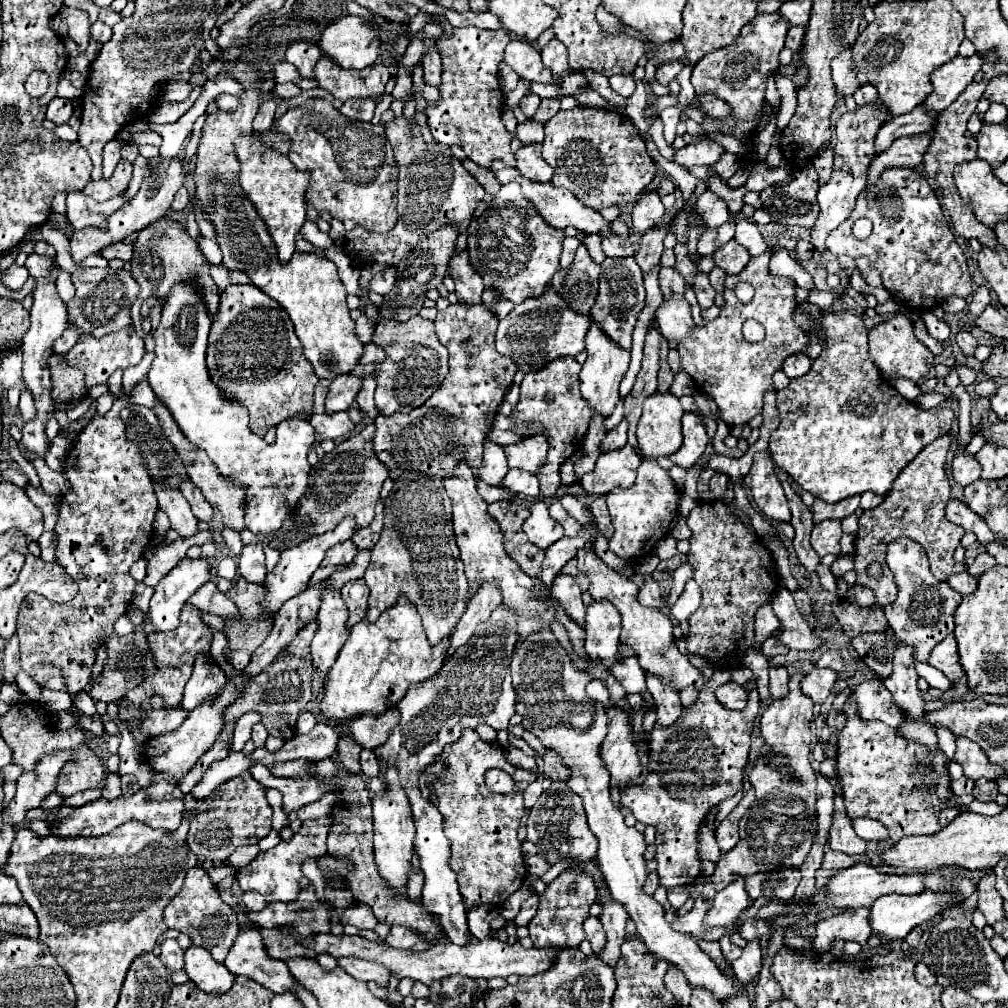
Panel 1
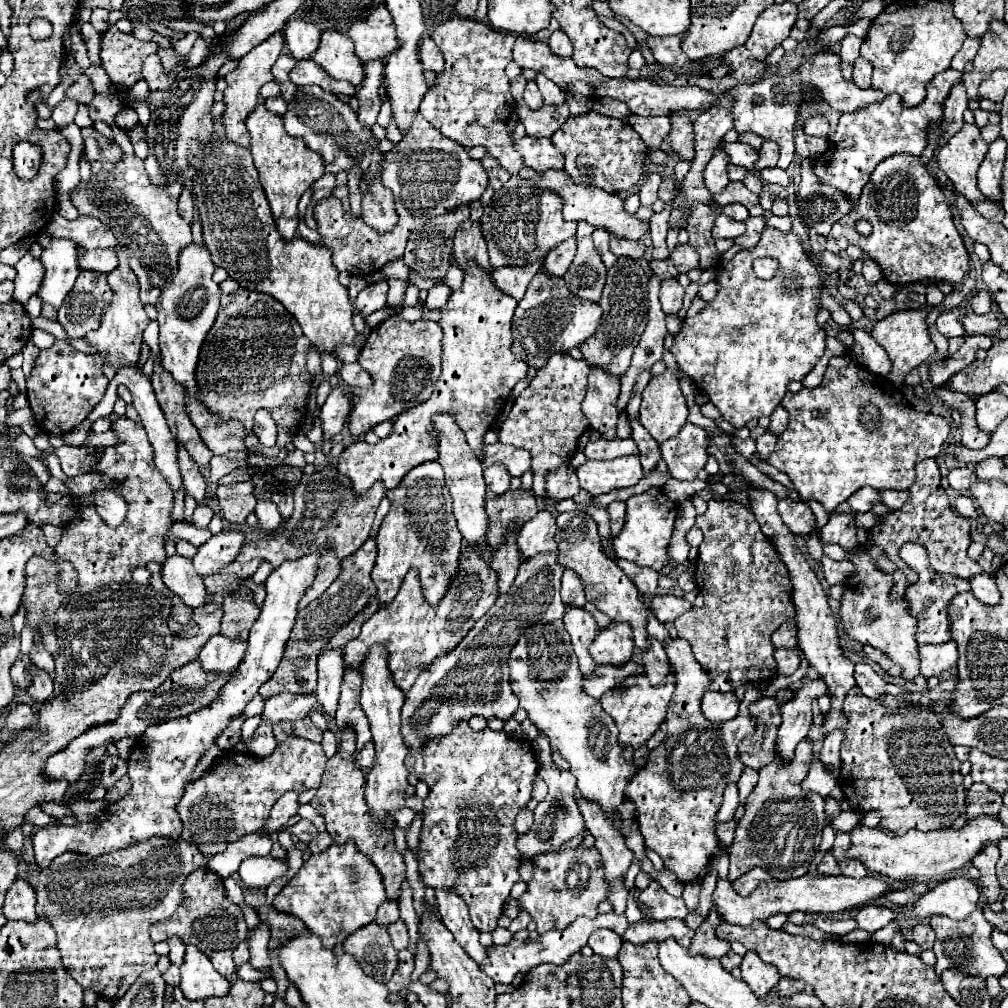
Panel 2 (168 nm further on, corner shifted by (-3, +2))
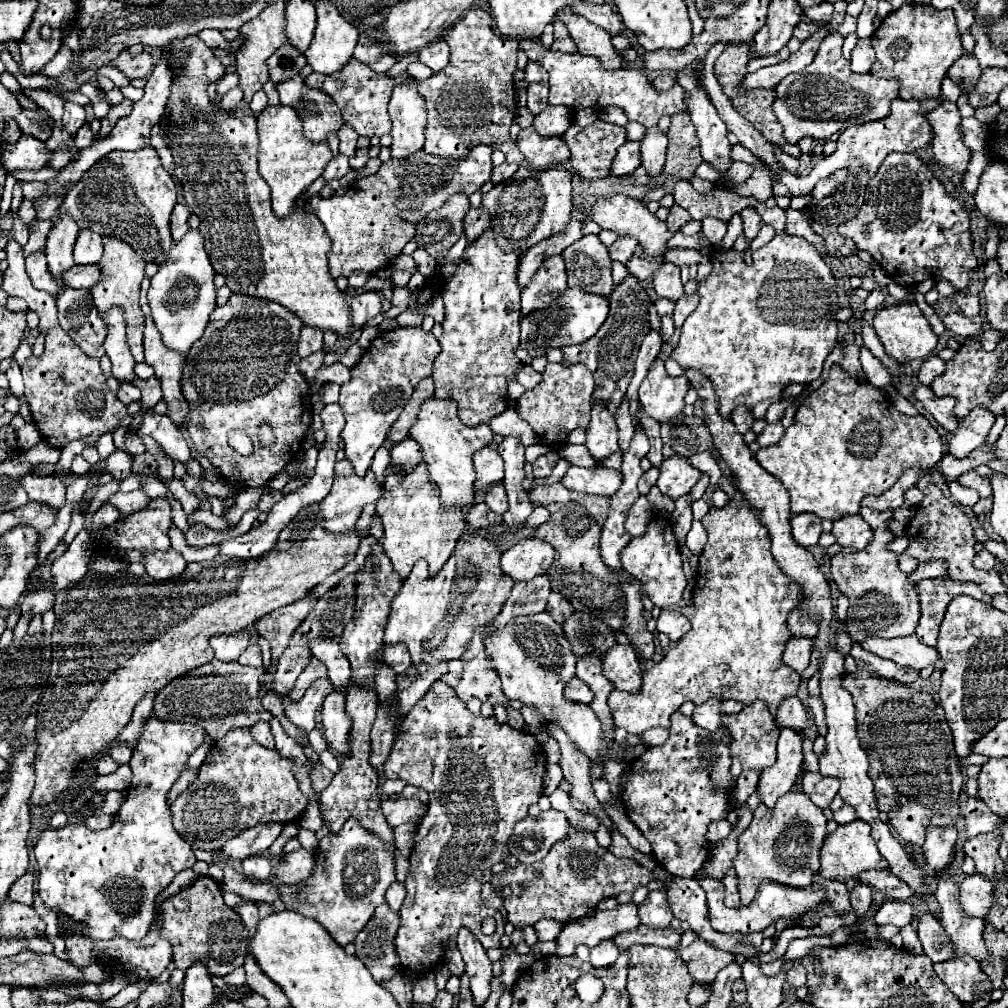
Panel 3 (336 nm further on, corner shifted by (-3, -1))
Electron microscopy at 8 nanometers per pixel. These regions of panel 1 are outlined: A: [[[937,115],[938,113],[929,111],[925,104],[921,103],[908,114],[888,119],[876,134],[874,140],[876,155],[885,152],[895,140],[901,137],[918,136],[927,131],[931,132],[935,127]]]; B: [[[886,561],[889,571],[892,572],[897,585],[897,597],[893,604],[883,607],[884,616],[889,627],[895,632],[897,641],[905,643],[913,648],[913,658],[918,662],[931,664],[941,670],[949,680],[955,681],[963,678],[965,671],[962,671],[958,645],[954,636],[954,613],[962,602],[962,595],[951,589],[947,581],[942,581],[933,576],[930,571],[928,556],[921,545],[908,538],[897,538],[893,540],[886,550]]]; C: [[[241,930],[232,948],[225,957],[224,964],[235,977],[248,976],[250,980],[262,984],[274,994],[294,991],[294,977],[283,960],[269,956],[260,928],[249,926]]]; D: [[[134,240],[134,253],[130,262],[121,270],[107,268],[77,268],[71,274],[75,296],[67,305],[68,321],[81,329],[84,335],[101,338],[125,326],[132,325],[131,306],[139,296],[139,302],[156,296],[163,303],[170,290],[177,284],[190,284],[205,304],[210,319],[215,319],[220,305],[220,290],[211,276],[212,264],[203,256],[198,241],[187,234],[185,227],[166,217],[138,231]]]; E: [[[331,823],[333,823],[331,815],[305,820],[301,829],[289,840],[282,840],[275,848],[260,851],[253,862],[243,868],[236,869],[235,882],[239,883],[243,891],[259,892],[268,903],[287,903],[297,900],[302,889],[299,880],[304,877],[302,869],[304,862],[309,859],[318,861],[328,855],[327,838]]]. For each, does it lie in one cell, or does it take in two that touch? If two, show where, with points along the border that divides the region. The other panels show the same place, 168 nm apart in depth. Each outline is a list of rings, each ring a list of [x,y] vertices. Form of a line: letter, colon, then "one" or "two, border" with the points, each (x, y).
A: one
B: two, border (952, 632), (949, 632), (932, 649), (928, 655), (928, 662)
C: one
D: two, border (130, 262), (129, 266), (132, 277), (139, 285), (139, 296)
E: one

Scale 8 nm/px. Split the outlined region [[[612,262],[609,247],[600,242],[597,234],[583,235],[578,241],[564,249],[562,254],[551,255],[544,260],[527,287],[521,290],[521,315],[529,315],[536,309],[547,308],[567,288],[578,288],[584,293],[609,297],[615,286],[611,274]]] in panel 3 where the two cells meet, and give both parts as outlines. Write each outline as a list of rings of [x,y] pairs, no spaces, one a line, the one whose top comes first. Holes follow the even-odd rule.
[[[597,234],[583,235],[561,254],[565,261],[567,288],[578,288],[584,293],[609,297],[614,290],[611,274],[612,259],[609,247],[602,244]]]
[[[561,254],[547,257],[527,287],[521,290],[521,315],[545,309],[567,289],[565,261]]]

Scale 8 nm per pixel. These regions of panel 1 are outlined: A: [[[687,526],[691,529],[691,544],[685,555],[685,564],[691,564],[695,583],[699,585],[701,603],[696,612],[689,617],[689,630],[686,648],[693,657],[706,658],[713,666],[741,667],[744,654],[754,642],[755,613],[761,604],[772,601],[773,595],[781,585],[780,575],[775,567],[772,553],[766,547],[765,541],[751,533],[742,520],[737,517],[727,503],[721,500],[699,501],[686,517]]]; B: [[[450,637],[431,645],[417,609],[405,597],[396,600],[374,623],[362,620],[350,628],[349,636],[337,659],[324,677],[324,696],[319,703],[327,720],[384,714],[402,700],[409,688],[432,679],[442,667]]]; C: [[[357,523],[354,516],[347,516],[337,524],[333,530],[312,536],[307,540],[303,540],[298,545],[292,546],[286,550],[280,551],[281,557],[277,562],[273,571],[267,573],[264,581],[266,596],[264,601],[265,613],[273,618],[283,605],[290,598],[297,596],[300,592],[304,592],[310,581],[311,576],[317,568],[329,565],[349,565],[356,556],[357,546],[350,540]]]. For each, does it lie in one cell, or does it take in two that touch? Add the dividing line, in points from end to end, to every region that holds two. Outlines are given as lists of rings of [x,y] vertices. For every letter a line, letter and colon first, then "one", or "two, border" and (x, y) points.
A: one
B: one
C: two, border (349, 540), (345, 539), (335, 543), (324, 554), (321, 566)

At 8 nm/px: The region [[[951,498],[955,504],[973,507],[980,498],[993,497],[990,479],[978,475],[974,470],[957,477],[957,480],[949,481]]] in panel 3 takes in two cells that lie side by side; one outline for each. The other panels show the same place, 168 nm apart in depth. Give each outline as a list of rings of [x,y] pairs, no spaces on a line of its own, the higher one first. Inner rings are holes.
[[[974,470],[966,472],[966,474],[957,477],[957,481],[969,489],[973,489],[979,493],[979,497],[993,497],[992,484],[990,479],[978,475]]]
[[[957,480],[949,481],[949,486],[951,498],[953,498],[955,504],[958,503],[961,506],[973,507],[981,498],[978,492],[965,487],[965,485],[962,485]]]

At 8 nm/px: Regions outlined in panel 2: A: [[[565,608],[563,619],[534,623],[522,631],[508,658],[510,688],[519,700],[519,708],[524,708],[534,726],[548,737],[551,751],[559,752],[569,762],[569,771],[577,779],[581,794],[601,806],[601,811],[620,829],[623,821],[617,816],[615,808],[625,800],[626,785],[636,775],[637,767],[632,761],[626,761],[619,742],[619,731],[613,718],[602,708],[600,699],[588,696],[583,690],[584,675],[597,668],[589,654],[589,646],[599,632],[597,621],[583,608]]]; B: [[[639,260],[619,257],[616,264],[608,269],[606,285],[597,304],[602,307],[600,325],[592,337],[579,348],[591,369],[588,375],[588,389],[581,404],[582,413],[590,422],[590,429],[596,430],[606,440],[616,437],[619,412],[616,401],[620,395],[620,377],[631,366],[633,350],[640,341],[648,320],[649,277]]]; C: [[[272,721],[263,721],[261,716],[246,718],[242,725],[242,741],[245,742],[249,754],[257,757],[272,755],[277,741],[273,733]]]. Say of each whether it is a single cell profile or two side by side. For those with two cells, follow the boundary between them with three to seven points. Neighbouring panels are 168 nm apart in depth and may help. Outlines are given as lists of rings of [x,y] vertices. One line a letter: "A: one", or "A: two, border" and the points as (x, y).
A: two, border (563, 619), (563, 625), (570, 639), (579, 671), (583, 675)
B: two, border (591, 367), (602, 367), (619, 377)
C: two, border (262, 721), (257, 725), (247, 742)

